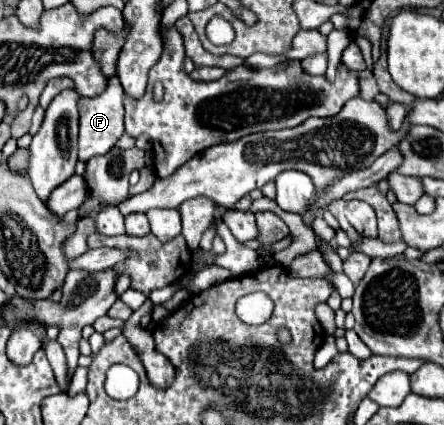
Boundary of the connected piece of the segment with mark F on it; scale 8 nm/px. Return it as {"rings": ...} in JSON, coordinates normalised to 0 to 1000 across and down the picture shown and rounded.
{"rings":[[[255,179],[232,221],[178,235],[178,376],[182,381],[196,381],[209,367],[241,362],[259,344],[268,320],[277,320],[282,311],[277,231],[282,231],[282,216],[268,193],[268,179]]]}

